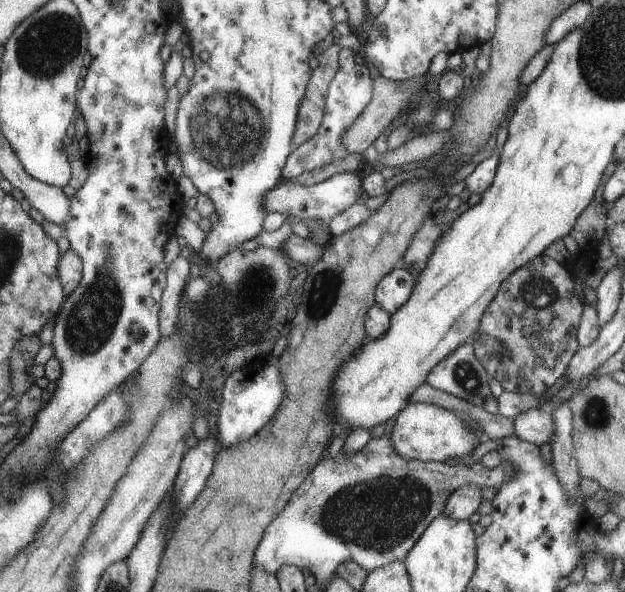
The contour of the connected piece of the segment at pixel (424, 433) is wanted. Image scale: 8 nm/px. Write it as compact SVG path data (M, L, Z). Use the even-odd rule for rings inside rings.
M409 404L395 416L390 432L390 443L395 453L401 458L421 462L444 462L449 458L466 461L479 442L479 435L463 419L450 410L432 404Z

